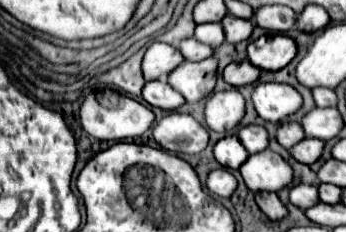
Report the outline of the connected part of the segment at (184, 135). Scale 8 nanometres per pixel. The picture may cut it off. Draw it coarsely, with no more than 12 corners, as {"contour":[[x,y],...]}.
{"contour":[[177,111],[155,123],[155,141],[171,153],[199,155],[207,129]]}

